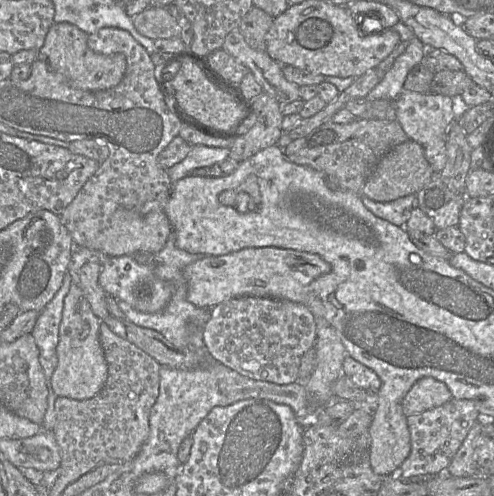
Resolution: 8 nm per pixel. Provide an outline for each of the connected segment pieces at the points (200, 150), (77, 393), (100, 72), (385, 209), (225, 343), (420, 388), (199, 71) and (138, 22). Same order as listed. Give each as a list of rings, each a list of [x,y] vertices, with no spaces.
[[[204,145],[192,146],[189,154],[181,162],[169,168],[167,173],[171,182],[174,184],[180,179],[192,175],[195,170],[222,162],[226,160],[228,156],[228,148]]]
[[[74,246],[67,273],[72,277],[69,292],[64,298],[62,319],[57,345],[57,367],[51,377],[51,386],[55,395],[75,400],[94,397],[104,386],[108,367],[99,338],[101,320],[95,316],[78,284],[80,268],[90,260],[103,259],[93,250]]]
[[[54,23],[49,29],[43,46],[38,50],[39,60],[61,74],[72,86],[87,91],[102,91],[118,85],[123,79],[127,61],[122,53],[100,54],[87,45],[88,34],[68,23]]]
[[[360,194],[364,206],[375,216],[400,227],[409,219],[413,208],[417,207],[416,194],[410,194],[389,202],[377,202]]]
[[[245,296],[211,308],[203,340],[210,355],[224,366],[250,379],[283,385],[298,381],[302,357],[314,346],[316,333],[314,316],[305,305]]]
[[[423,377],[405,395],[402,407],[408,417],[441,406],[452,398],[446,384],[433,377]]]
[[[184,60],[172,81],[167,82],[167,87],[177,98],[181,107],[197,120],[212,127],[235,132],[245,122],[248,111],[243,103],[231,93],[217,85],[199,64]]]
[[[150,7],[132,17],[135,29],[152,40],[178,38],[181,28],[166,7]]]

